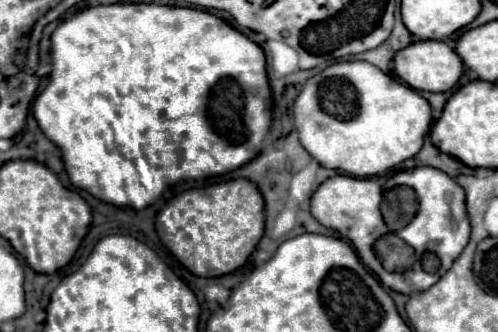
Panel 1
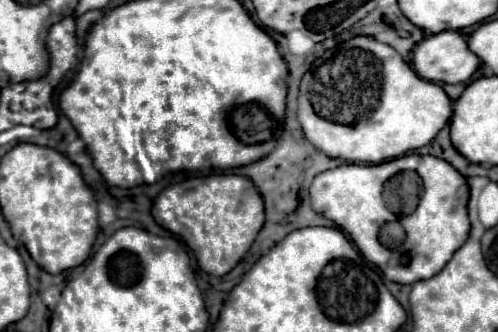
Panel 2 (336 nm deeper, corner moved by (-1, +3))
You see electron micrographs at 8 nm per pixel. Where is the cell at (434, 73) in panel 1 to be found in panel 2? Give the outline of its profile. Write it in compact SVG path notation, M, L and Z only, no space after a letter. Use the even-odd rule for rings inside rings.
M450 30L440 34L430 34L422 42L418 42L412 52L412 62L420 78L426 78L432 82L444 82L444 84L466 82L480 66L480 58L468 48L468 42L464 40L464 36L460 32L450 32Z

